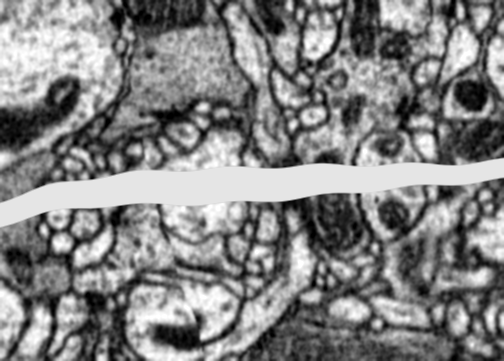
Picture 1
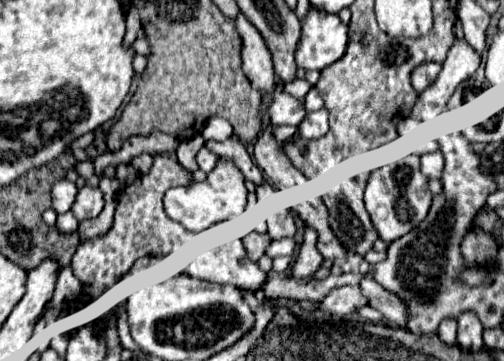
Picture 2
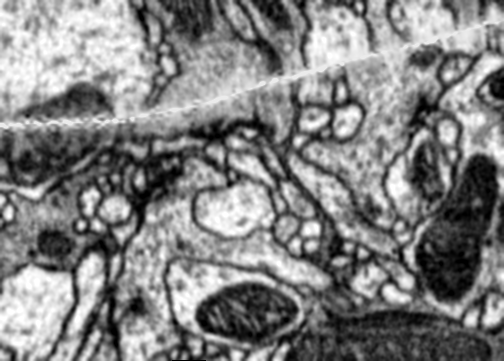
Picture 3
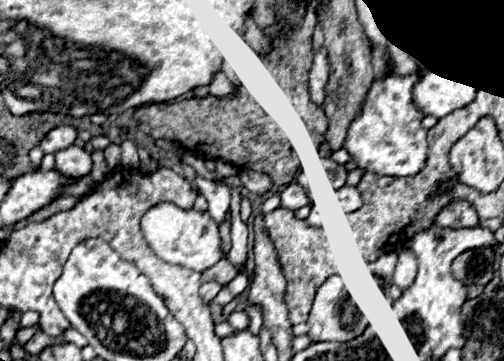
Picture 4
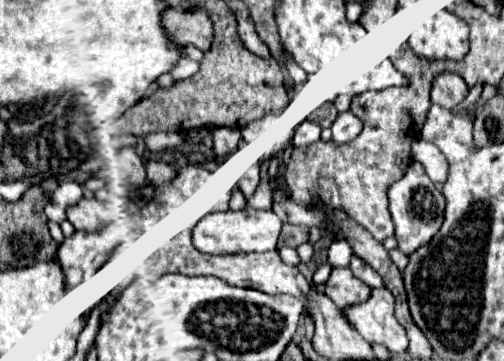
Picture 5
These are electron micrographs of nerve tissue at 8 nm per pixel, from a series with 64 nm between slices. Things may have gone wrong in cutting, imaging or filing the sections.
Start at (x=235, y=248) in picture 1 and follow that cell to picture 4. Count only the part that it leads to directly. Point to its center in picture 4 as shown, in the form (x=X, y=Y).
(x=222, y=272)

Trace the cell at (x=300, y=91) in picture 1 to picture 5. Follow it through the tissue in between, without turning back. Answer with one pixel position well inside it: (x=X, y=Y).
(x=308, y=133)

